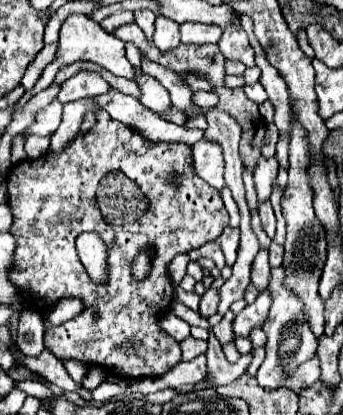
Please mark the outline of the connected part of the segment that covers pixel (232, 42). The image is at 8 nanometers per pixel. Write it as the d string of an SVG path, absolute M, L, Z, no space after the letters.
M227 27L223 31L223 37L219 41L219 49L225 55L225 59L241 61L247 67L255 65L253 59L253 47L247 41L247 33L241 27Z

